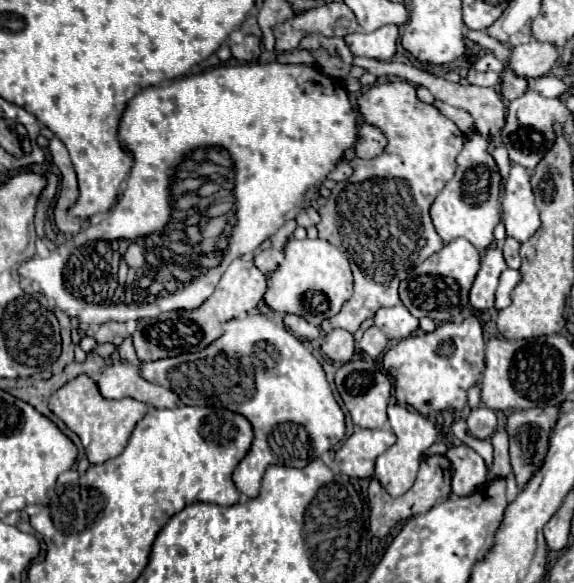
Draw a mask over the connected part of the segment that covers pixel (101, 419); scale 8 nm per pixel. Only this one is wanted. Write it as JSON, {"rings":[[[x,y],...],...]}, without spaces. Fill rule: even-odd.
{"rings":[[[84,373],[74,377],[66,385],[62,385],[58,391],[54,391],[48,407],[82,439],[88,461],[92,465],[118,457],[124,451],[128,437],[130,437],[132,429],[136,427],[136,421],[140,421],[148,413],[148,405],[140,403],[136,399],[124,397],[118,401],[110,401],[110,399],[102,397],[96,381]]]}

